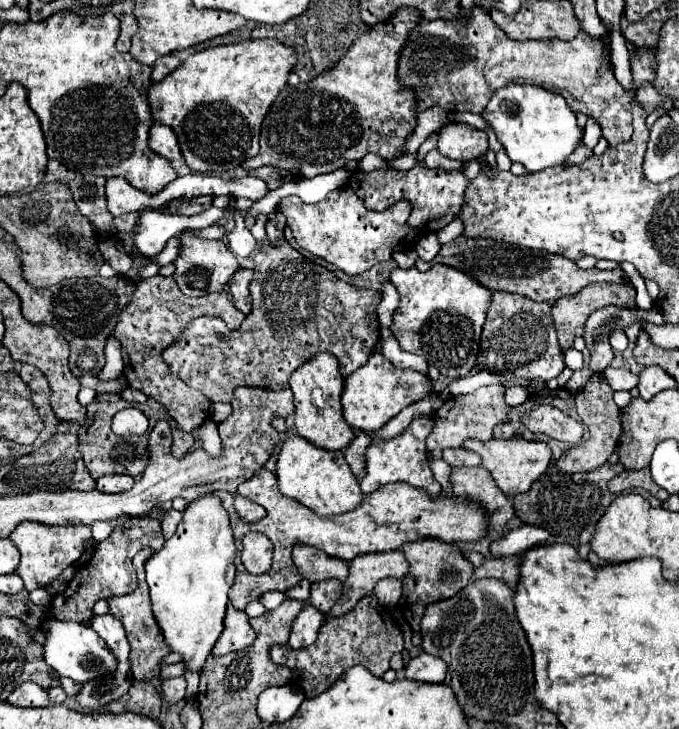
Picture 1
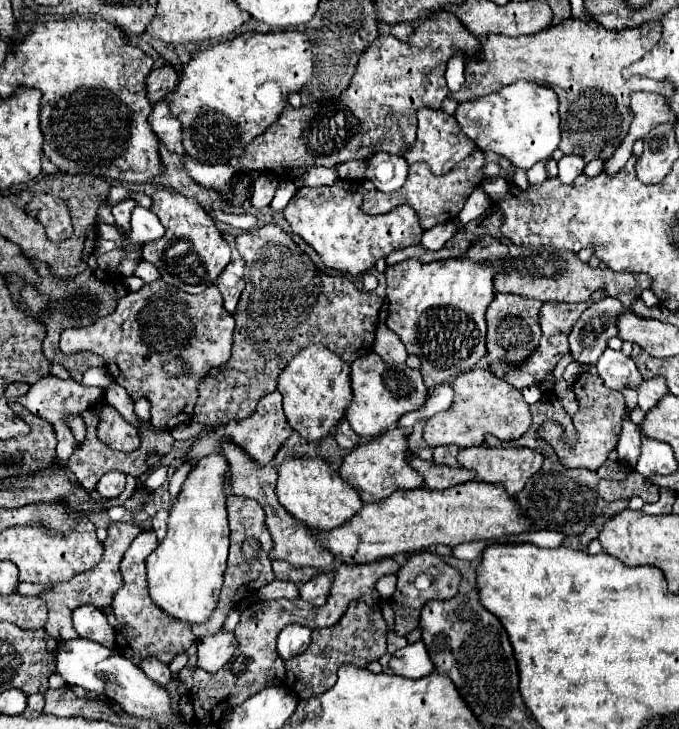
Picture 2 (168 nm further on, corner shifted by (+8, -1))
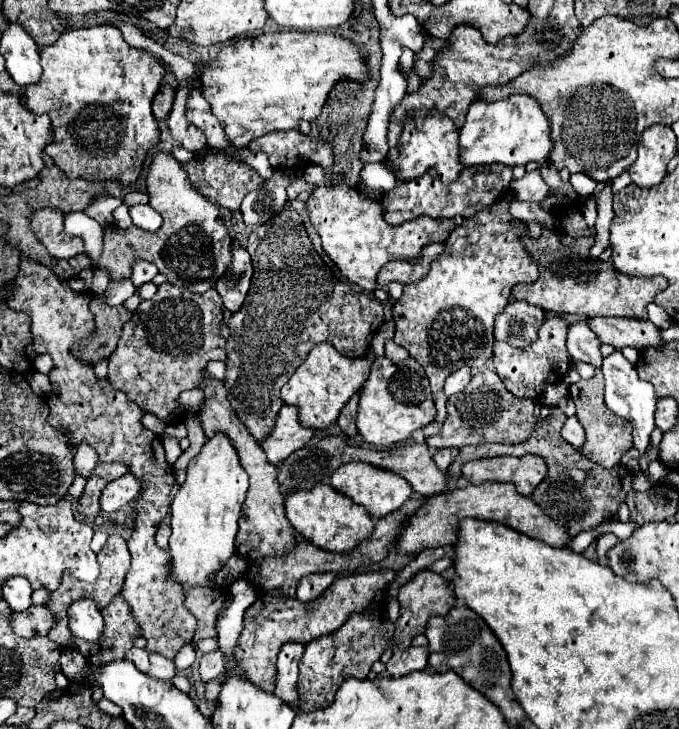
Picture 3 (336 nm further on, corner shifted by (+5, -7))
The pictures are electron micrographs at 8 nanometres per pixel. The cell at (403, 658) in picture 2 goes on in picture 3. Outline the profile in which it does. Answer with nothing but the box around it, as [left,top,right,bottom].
[386,648,428,676]

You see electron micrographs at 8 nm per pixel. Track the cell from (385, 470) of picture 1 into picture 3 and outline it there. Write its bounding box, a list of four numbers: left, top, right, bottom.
[330,462,412,518]

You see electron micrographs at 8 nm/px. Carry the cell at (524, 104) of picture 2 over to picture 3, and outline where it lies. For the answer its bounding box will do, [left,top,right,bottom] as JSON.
[460,94,550,166]

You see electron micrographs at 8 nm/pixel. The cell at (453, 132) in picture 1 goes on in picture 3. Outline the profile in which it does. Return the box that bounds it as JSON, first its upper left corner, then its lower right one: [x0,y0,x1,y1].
[386,112,464,184]

